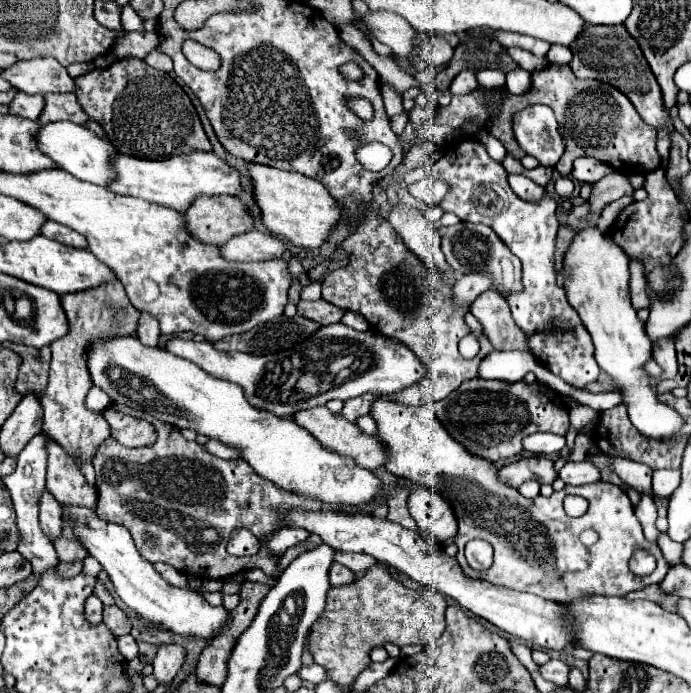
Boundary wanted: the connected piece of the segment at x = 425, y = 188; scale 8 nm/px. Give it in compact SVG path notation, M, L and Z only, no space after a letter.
M424 178L424 180L418 180L418 182L410 184L408 192L416 200L432 206L432 204L440 204L444 194L448 192L448 186L444 182L440 182L440 180L436 180L436 178Z

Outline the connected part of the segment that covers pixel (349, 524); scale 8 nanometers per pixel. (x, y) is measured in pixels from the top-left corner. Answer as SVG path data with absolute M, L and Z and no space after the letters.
M290 512L286 516L288 526L292 528L306 528L312 534L318 534L326 544L340 552L364 552L374 556L378 562L384 562L392 568L398 568L414 582L420 582L432 590L438 590L444 596L456 600L462 608L470 610L472 614L488 620L496 628L504 630L506 634L532 642L540 648L548 650L564 650L572 646L568 640L568 632L564 632L564 608L556 602L542 600L534 594L508 590L502 586L488 584L486 580L472 580L468 578L456 558L444 554L442 548L430 544L430 540L422 538L418 532L410 532L400 528L400 524L392 524L390 520L380 520L368 514L342 514L342 512Z

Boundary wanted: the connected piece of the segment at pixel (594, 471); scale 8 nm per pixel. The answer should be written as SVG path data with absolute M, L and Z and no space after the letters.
M568 460L560 468L560 478L566 484L572 484L572 486L584 486L584 484L598 482L600 480L600 470L590 460L584 460L584 462Z

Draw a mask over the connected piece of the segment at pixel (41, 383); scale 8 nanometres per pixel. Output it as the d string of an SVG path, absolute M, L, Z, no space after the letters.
M4 342L4 348L14 350L22 358L22 366L16 380L16 390L20 394L36 392L44 394L48 384L48 366L50 366L50 348L28 348L24 344Z

